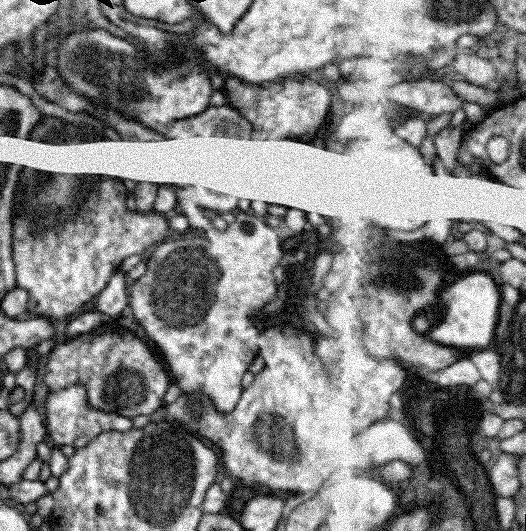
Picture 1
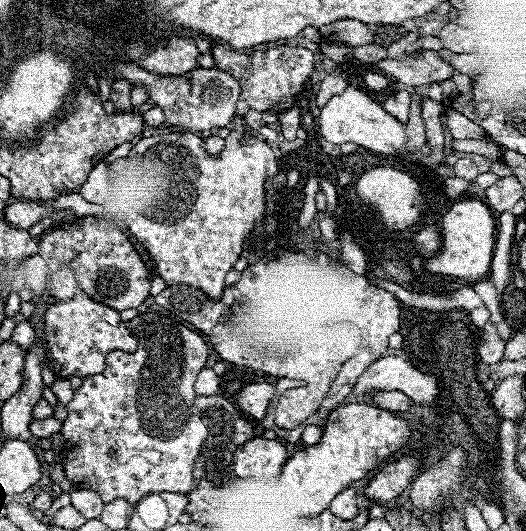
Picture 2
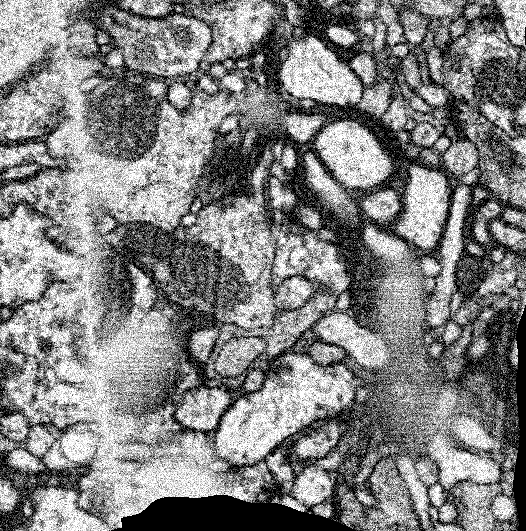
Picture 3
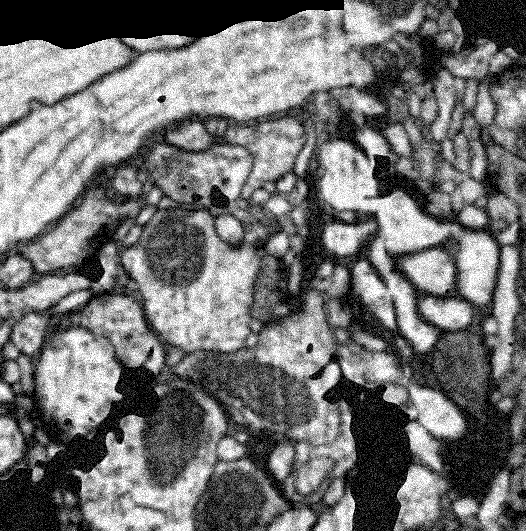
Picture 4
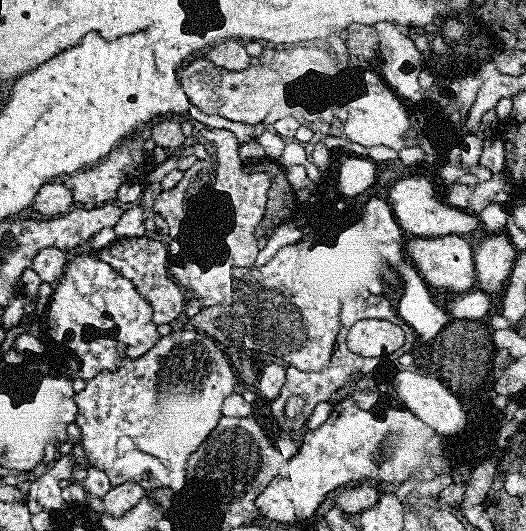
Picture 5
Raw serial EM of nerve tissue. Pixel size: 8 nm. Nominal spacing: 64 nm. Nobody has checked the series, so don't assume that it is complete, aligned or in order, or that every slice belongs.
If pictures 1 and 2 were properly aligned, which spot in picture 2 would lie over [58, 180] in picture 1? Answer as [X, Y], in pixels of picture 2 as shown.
[32, 86]

